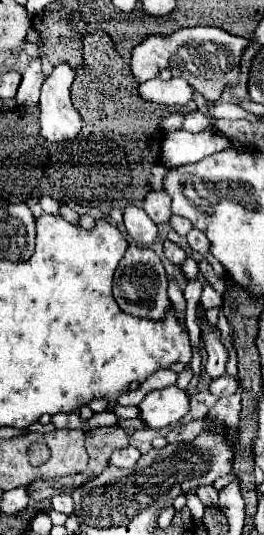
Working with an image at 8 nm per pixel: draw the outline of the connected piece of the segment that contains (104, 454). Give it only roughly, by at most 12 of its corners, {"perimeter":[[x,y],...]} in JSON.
{"perimeter":[[120,426],[96,428],[86,434],[88,468],[60,488],[88,482],[108,468],[110,456],[128,446]]}

